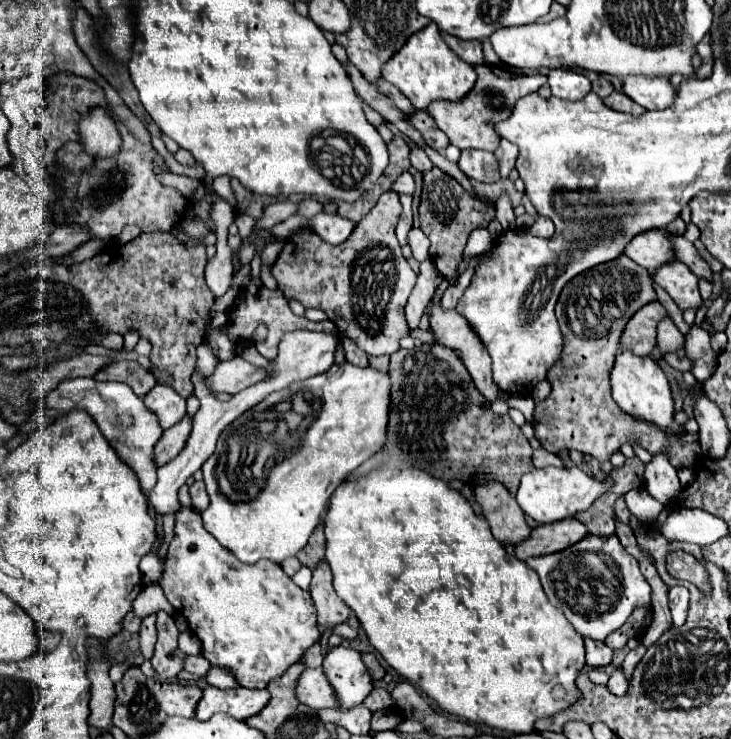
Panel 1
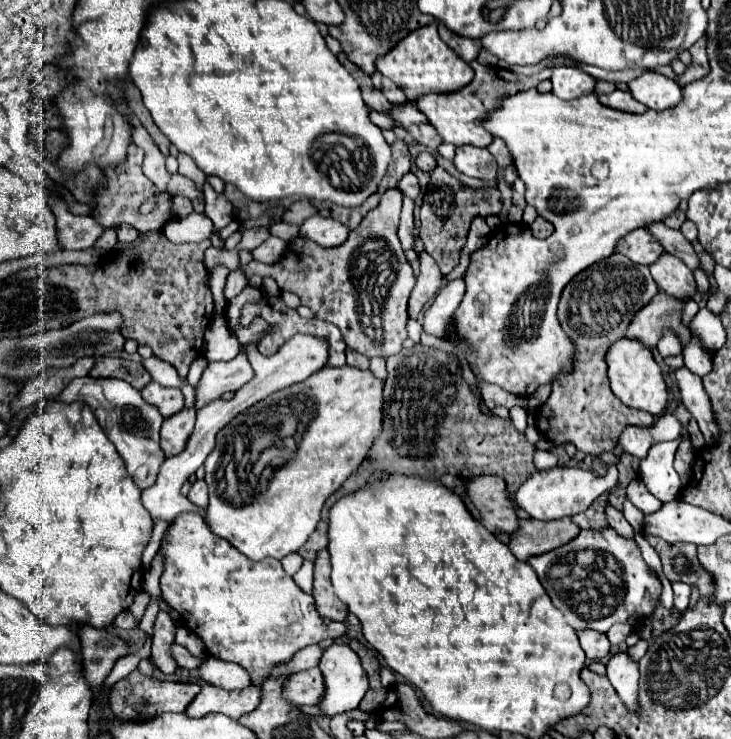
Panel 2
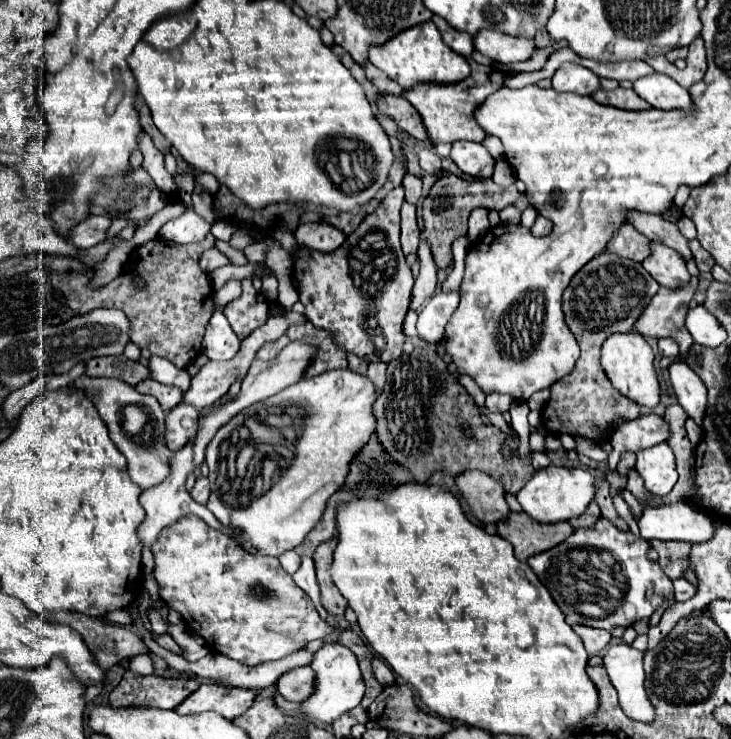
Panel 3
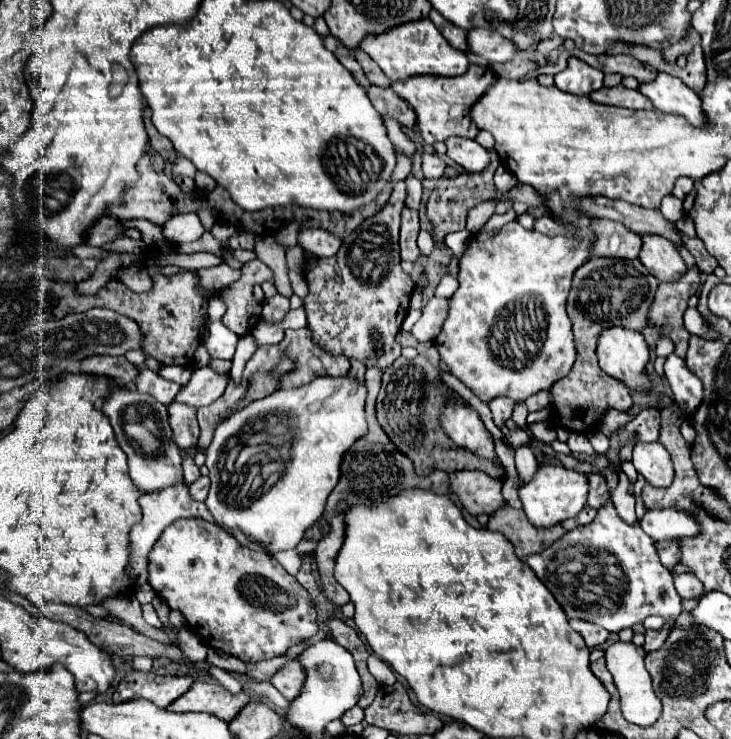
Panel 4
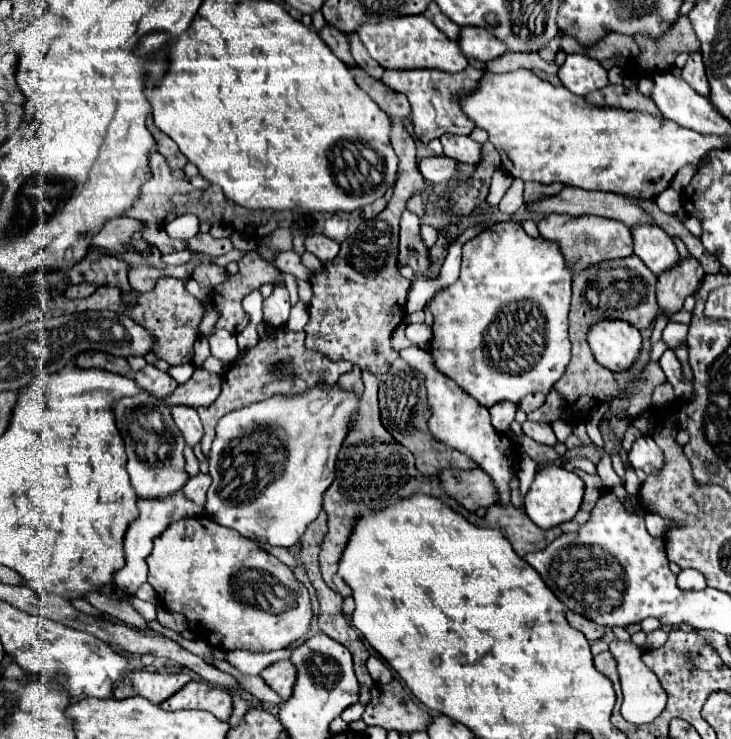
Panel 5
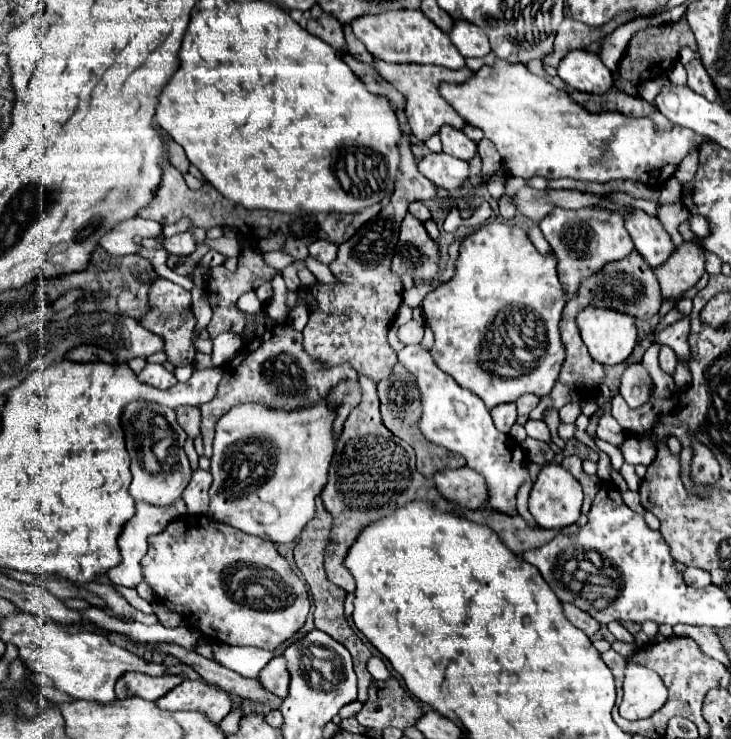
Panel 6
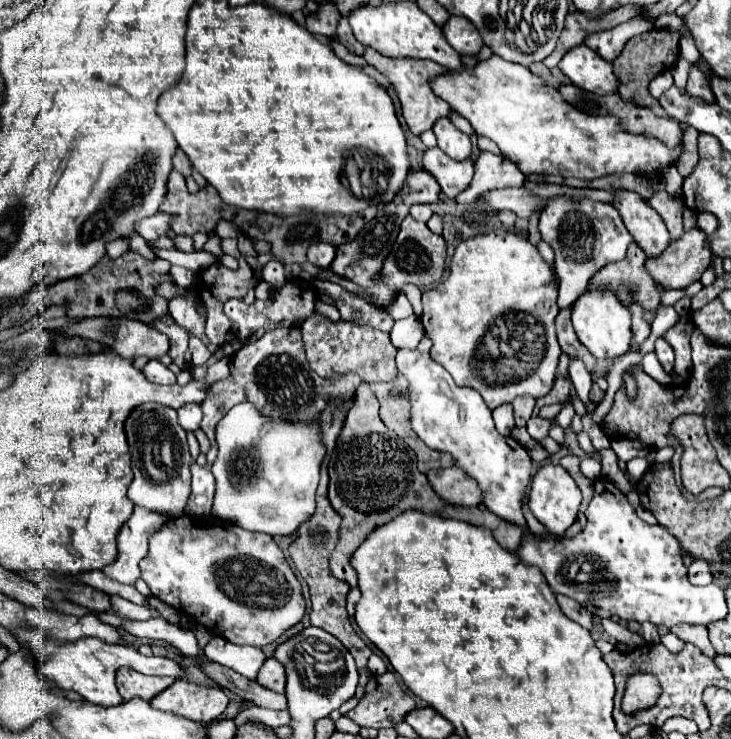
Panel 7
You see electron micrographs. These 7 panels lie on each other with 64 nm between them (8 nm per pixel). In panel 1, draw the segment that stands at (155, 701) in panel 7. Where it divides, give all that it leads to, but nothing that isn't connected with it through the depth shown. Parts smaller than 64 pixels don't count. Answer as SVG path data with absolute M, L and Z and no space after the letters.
M206 686L196 706L196 718L206 720L212 714L224 712L236 720L246 720L258 714L258 710L266 706L268 698L270 698L268 690L246 690L242 686L234 690L220 690L214 686Z

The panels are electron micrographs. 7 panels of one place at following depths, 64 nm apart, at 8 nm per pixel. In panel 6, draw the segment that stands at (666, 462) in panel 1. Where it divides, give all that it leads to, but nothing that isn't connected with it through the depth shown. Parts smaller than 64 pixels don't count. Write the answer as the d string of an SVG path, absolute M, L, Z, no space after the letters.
M644 436L626 438L620 452L624 454L624 460L628 464L646 464L648 466L656 458L656 446Z

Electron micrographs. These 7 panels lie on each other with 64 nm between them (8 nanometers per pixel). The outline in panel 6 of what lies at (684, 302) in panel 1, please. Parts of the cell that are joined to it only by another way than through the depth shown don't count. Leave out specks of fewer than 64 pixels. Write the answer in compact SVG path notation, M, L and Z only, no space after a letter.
M630 206L630 218L624 218L624 226L632 236L634 248L644 256L650 266L662 264L672 254L674 244L656 216Z

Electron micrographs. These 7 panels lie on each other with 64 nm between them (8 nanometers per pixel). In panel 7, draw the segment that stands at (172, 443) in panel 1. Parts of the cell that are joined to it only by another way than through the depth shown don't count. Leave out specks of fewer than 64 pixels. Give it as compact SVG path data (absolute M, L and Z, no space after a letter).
M188 404L178 408L178 422L184 430L198 430L202 422L202 404Z

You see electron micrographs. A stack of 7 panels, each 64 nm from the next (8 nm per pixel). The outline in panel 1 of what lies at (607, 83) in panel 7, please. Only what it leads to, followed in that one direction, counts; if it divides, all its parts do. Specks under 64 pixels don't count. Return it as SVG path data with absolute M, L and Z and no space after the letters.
M564 68L550 70L548 84L552 88L552 96L558 96L562 100L580 100L592 90L592 82L588 76Z

